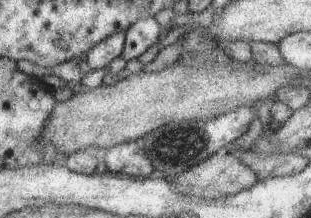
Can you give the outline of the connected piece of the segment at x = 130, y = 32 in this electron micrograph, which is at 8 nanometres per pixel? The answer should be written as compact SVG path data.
M153 18L136 20L124 31L124 45L120 57L128 61L131 58L139 58L143 52L157 42L161 32L160 26Z

